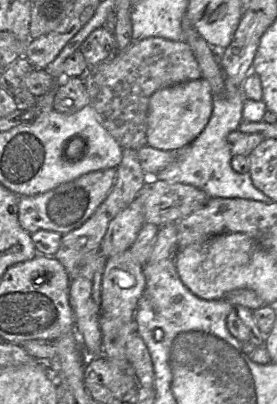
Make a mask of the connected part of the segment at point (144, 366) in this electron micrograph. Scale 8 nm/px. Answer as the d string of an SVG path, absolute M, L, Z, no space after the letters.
M133 331L128 337L126 359L133 366L140 387L154 387L154 371L151 357L136 331Z

